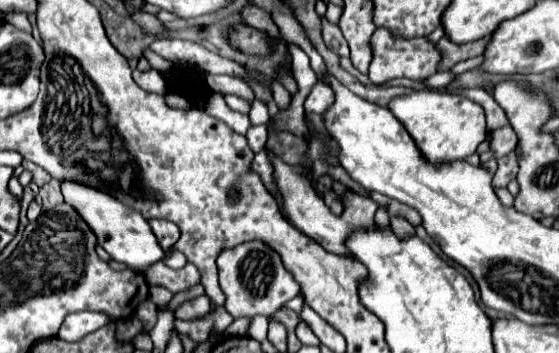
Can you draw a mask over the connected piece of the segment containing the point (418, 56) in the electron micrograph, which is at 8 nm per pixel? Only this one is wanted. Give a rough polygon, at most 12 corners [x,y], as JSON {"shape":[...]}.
{"shape":[[371,38],[369,78],[423,80],[441,58],[427,38]]}

